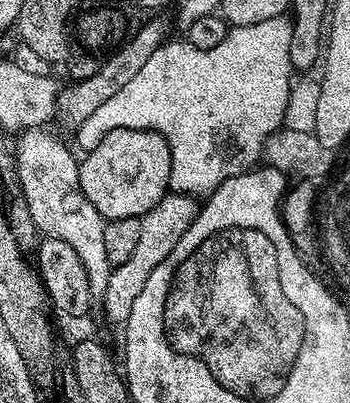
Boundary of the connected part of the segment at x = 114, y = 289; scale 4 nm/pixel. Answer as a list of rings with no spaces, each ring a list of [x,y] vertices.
[[[168,193],[161,197],[161,201],[157,201],[157,205],[153,205],[153,209],[144,213],[141,217],[141,234],[137,245],[129,256],[129,261],[112,270],[109,285],[101,300],[104,313],[113,322],[119,325],[126,324],[129,313],[133,313],[133,304],[137,302],[137,296],[141,293],[141,289],[145,289],[145,281],[149,281],[149,273],[153,273],[153,269],[161,265],[161,261],[165,261],[169,253],[173,253],[177,241],[185,237],[189,225],[199,214],[199,208],[196,196]]]

